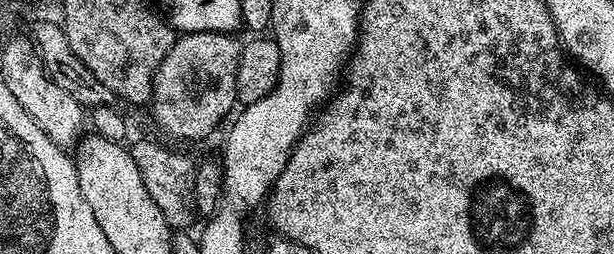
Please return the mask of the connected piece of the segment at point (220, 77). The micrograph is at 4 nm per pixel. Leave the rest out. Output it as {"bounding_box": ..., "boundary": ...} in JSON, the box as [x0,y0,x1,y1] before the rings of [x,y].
{"bounding_box":[151,33,242,141],"boundary":[[[181,33],[174,40],[157,68],[151,98],[153,121],[167,136],[177,141],[201,141],[234,112],[233,105],[238,104],[235,71],[239,71],[242,47],[235,38],[233,33]]]}

